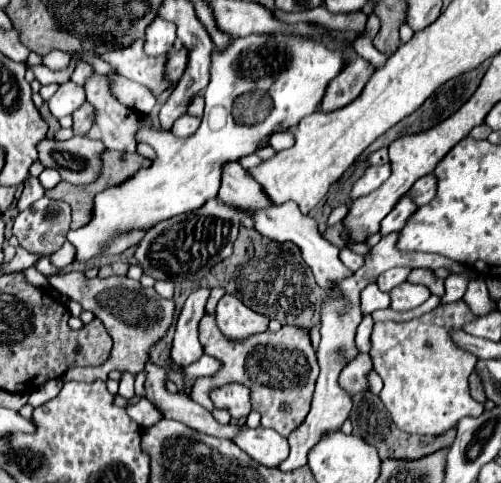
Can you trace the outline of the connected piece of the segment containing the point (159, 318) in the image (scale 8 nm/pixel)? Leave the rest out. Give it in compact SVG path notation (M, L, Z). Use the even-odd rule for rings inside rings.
M59 273L49 277L49 285L69 299L77 301L83 309L91 309L97 319L103 321L107 333L113 337L113 369L141 373L145 363L149 361L149 349L161 341L171 327L175 315L173 299L163 299L155 293L155 289L141 287L139 281L129 277L109 277L109 279L85 279L83 273Z

